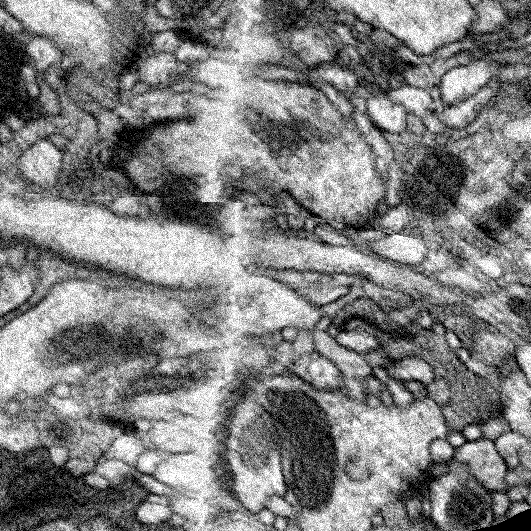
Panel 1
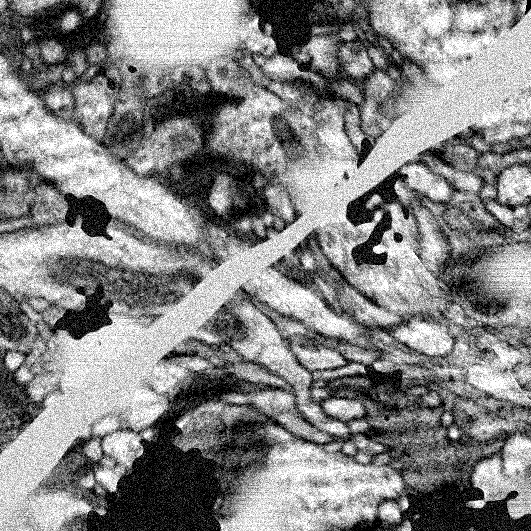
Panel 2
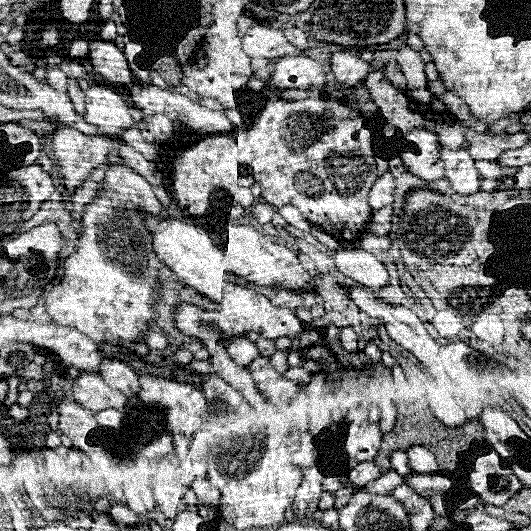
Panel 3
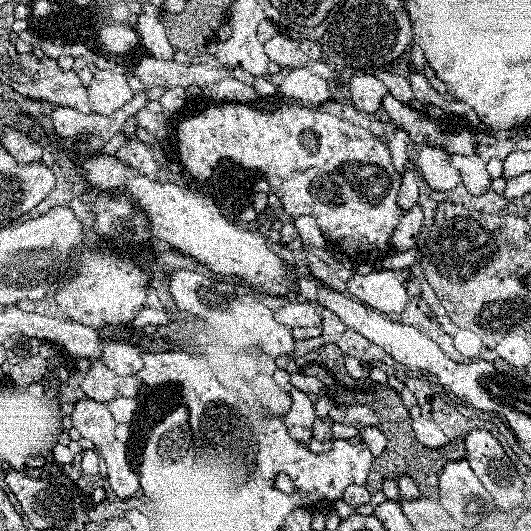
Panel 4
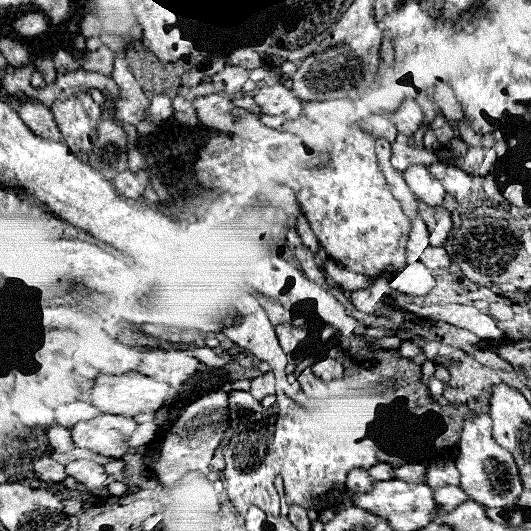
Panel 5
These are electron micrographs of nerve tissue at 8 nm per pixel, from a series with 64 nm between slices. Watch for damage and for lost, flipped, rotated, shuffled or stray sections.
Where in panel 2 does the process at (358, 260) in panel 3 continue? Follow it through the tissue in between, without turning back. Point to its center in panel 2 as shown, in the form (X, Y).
(431, 340)

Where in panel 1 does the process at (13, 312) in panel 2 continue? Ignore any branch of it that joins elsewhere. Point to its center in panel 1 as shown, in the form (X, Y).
(58, 429)

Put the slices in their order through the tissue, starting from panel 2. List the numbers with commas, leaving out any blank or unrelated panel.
2, 5, 1, 4, 3

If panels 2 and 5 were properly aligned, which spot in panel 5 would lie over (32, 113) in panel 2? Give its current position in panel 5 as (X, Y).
(7, 123)

